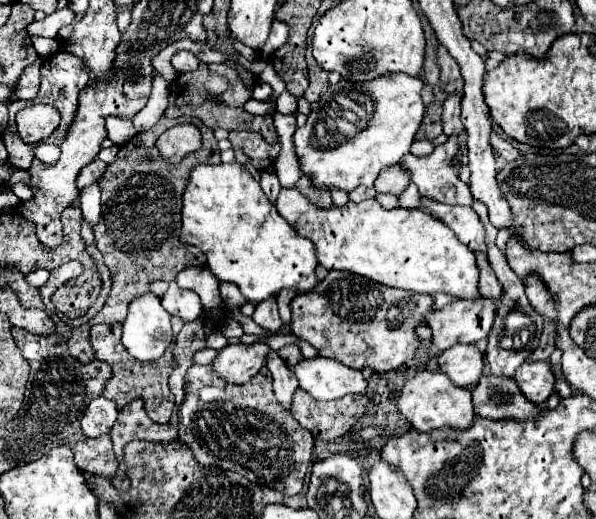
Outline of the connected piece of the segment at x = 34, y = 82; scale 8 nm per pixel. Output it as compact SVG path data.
M38 59L22 71L22 75L18 79L18 99L36 97L38 87L40 87L40 65L42 65L42 61Z

